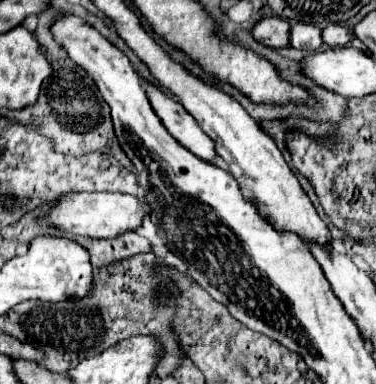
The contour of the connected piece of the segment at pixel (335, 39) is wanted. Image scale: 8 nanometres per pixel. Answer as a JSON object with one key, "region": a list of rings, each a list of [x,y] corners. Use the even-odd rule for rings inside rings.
{"region":[[[329,24],[323,30],[323,42],[329,44],[329,46],[345,46],[353,36],[355,36],[353,30],[345,28],[341,24]]]}

